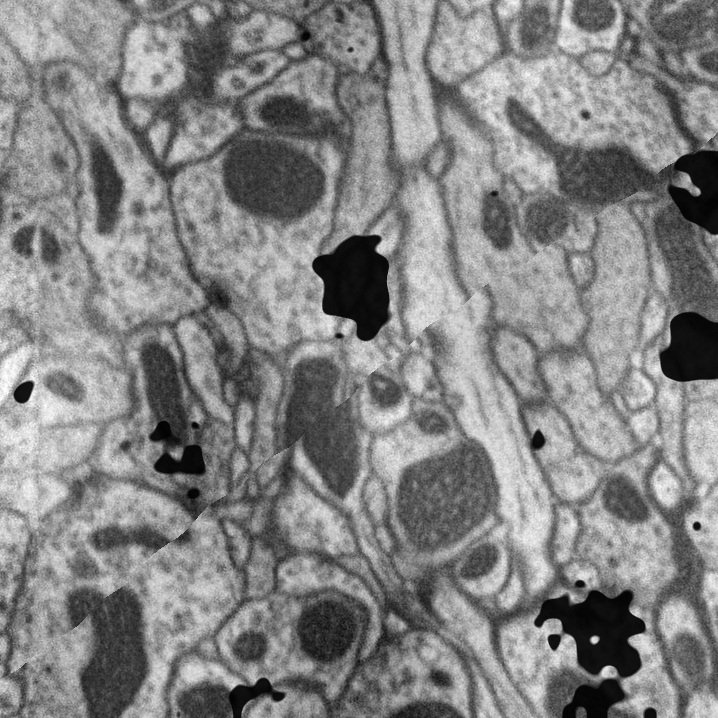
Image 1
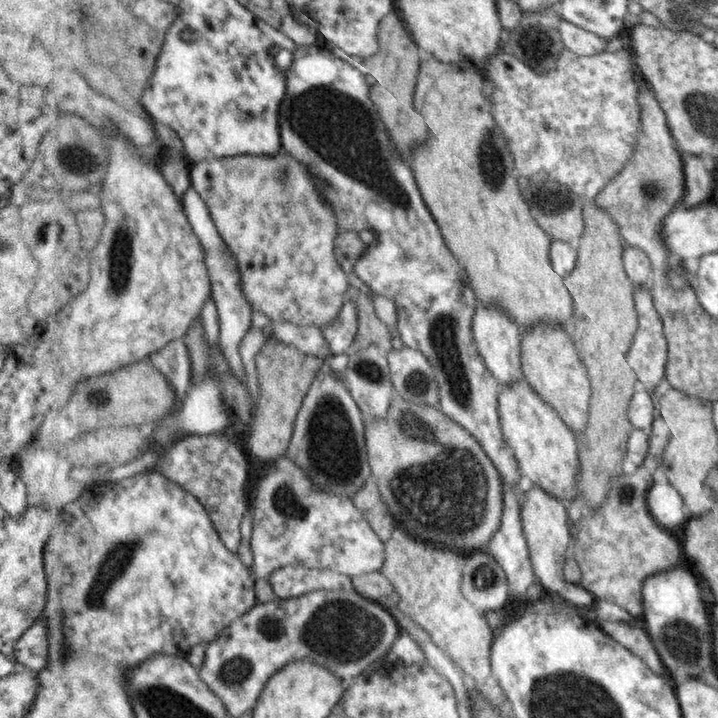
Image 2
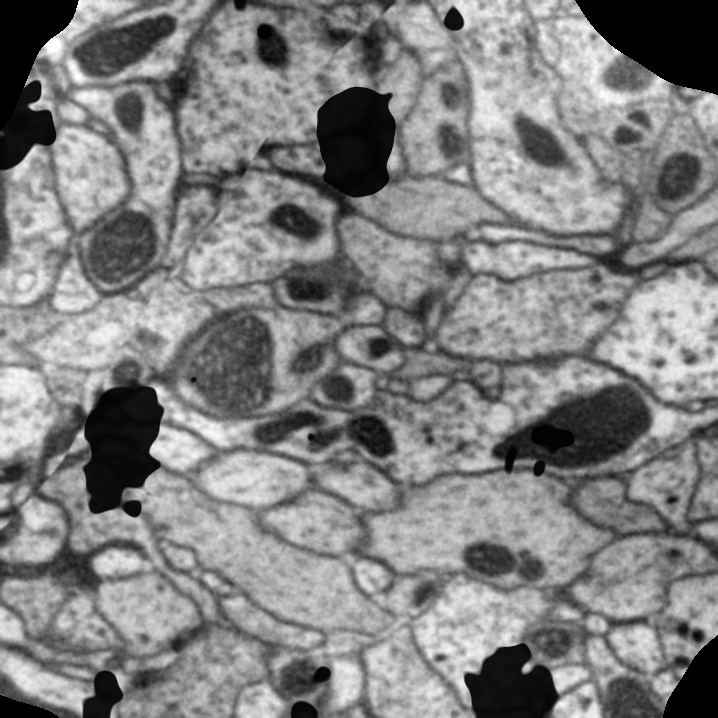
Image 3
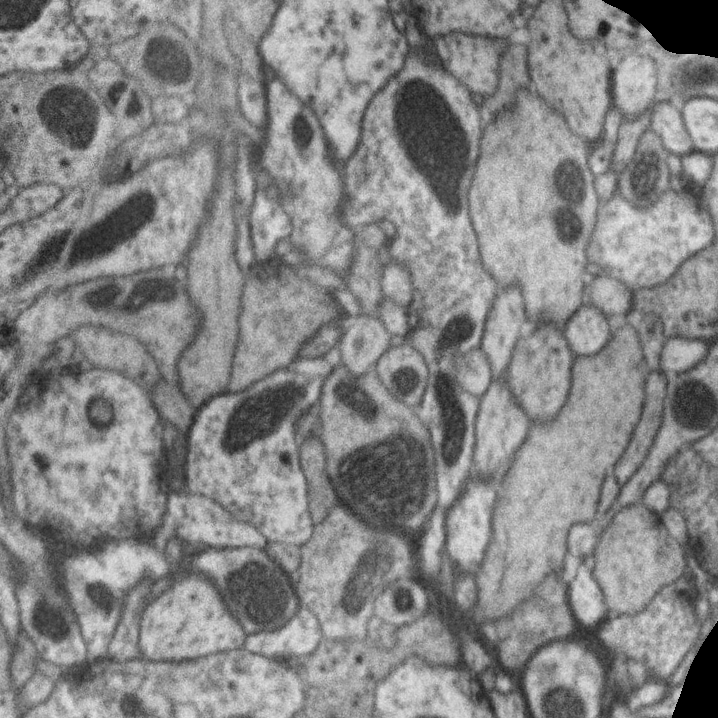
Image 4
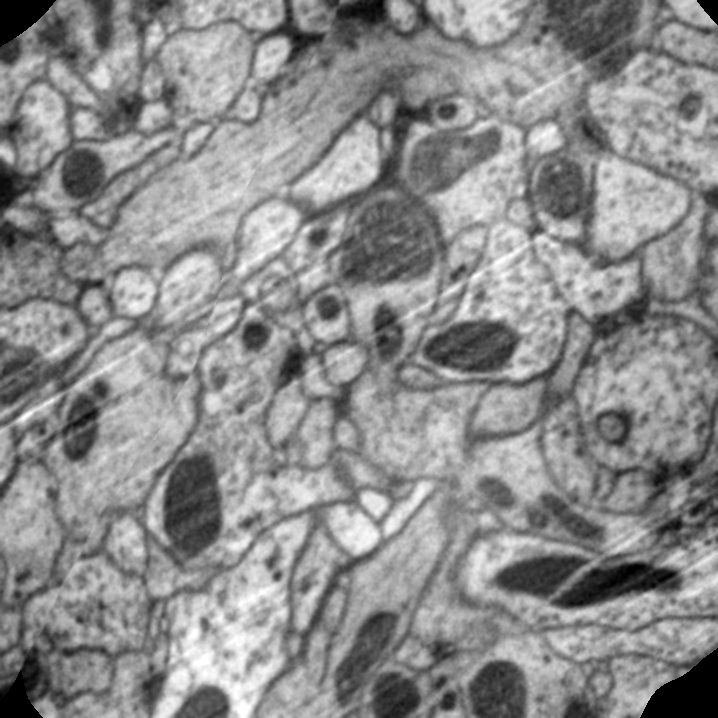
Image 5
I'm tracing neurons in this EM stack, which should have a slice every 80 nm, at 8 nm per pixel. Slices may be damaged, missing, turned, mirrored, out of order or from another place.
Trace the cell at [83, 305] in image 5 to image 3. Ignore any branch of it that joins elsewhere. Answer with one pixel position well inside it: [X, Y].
[411, 596]

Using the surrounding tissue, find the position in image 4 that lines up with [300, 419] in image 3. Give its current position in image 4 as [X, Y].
[434, 422]

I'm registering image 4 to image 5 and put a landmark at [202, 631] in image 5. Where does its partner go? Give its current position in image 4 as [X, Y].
[364, 30]

